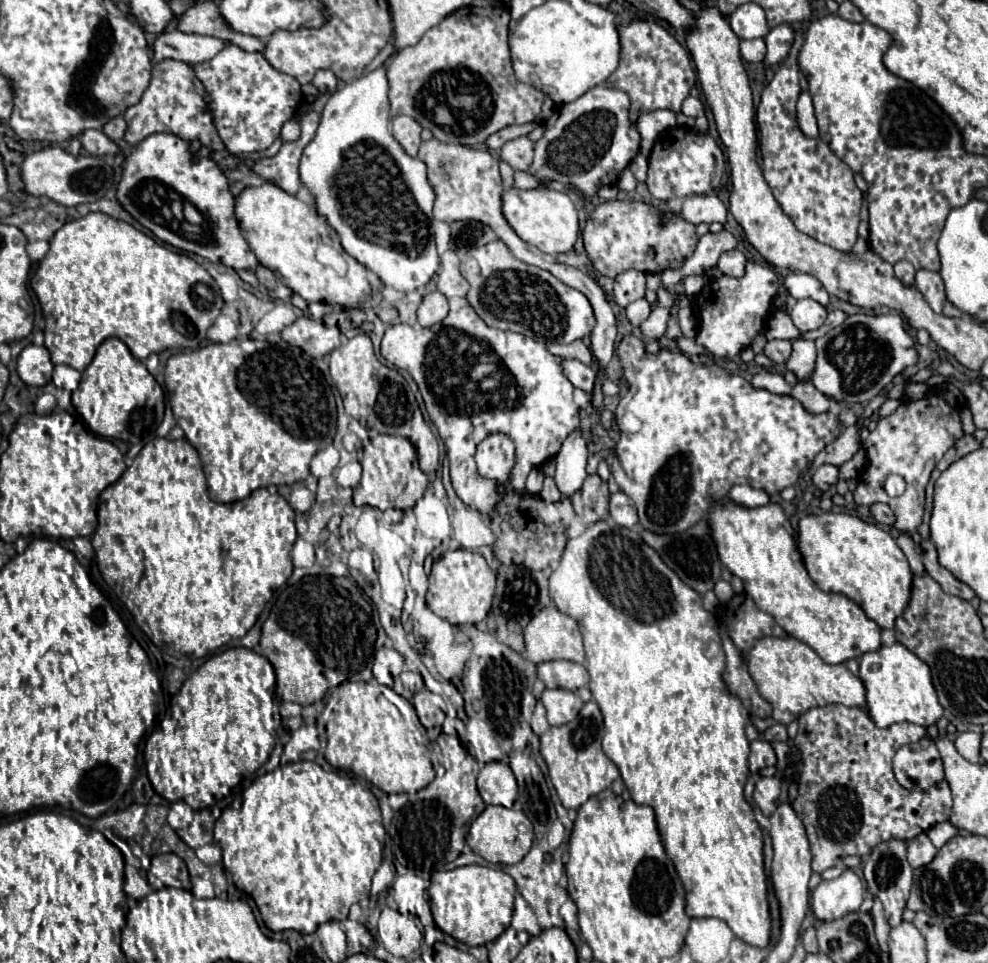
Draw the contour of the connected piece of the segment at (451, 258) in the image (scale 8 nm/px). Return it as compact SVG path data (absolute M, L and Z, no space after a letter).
M448 250L440 258L442 258L442 268L438 272L438 290L446 298L454 298L454 296L464 298L468 294L470 286L468 286L468 280L460 274L458 256L452 250Z

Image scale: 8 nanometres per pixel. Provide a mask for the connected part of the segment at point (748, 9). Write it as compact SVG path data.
M754 2L742 4L738 10L734 10L730 14L730 26L738 38L752 40L752 38L760 38L768 34L764 10Z

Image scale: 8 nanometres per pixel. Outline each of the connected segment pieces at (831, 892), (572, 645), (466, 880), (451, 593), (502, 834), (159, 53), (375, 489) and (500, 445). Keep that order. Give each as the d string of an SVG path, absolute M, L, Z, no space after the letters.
M846 868L834 880L822 880L812 892L814 916L822 922L856 912L864 900L864 886L854 870Z
M546 606L530 620L530 624L524 628L524 640L526 640L526 658L534 664L548 660L584 662L584 648L578 622L568 614L562 614L556 606Z
M467 865L432 874L428 888L436 926L466 946L482 946L498 938L512 920L516 884L500 867Z
M452 550L444 552L438 560L432 564L430 572L430 586L426 594L428 608L448 620L450 624L468 624L468 622L480 622L490 612L492 600L496 588L496 573L490 570L486 560L470 550Z
M486 806L486 810L472 822L466 842L474 854L492 864L518 864L532 846L532 822L524 812L514 812L504 806Z
M180 30L164 32L154 42L152 62L162 62L164 58L180 60L186 64L198 64L214 58L226 44L214 36L186 34Z
M388 434L372 436L372 442L362 441L362 447L370 448L364 452L362 458L362 480L354 488L354 504L356 506L374 506L378 510L400 508L408 510L416 504L418 498L426 492L428 478L418 466L418 458L414 446L406 438L396 438Z
M490 434L476 450L478 472L484 478L506 482L514 462L514 446L506 434Z

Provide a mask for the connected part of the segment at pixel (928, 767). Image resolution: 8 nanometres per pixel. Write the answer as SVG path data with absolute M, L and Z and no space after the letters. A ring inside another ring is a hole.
M928 736L920 742L902 746L894 754L892 768L898 784L908 790L928 790L944 780L940 754Z

